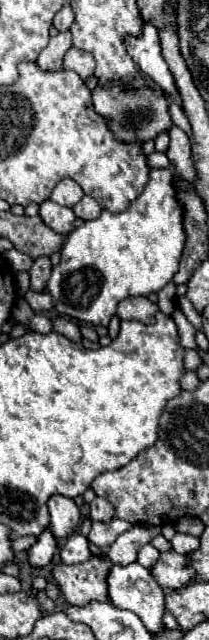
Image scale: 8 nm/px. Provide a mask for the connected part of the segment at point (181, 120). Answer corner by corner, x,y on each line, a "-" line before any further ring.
172,102
169,106
169,113
171,115
173,124
181,128
190,137
191,125
187,120
187,117
184,114
181,106

